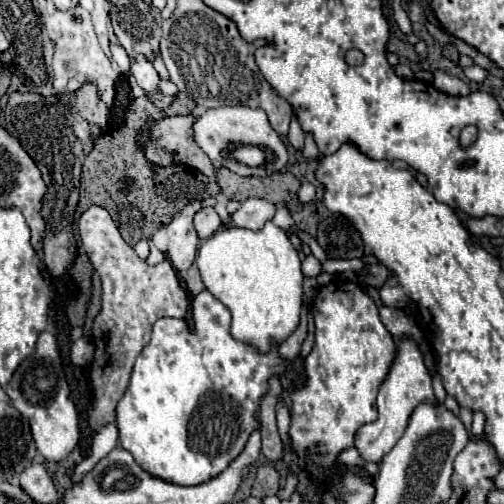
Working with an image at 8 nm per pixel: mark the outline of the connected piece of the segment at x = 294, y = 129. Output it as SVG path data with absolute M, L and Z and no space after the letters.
M296 117L292 119L292 123L290 123L290 133L288 133L288 143L294 147L294 149L302 149L304 147L304 131L302 131L302 127L298 125L298 121L296 121Z

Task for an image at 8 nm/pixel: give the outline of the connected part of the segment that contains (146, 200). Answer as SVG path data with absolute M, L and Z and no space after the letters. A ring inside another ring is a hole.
M146 95L136 97L128 109L124 125L96 139L94 151L86 157L86 163L82 167L80 203L76 207L76 219L90 205L106 207L114 217L114 223L122 231L126 243L132 247L140 239L150 239L162 225L168 225L178 209L184 207L184 201L200 201L200 193L204 201L218 193L218 183L214 179L208 179L190 167L152 167L150 163L146 163L146 157L136 147L136 137L140 135L146 139L146 131L142 127L146 125L148 117L163 119L166 113L158 109ZM124 177L130 177L134 181L128 191L120 191Z

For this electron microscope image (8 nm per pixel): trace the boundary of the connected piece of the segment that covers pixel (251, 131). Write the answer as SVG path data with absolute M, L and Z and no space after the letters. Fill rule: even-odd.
M242 105L208 109L206 113L202 113L194 121L192 131L194 131L194 141L212 159L212 163L214 165L220 165L220 167L226 167L226 169L234 171L236 175L244 175L244 177L252 177L252 175L266 177L266 175L272 175L272 173L280 171L288 163L286 147L284 147L280 135L270 127L268 117L266 117L266 113L262 109L250 109L250 107L242 107ZM230 145L256 145L256 147L260 147L266 153L266 161L260 167L248 167L244 163L238 163L236 159L230 159L224 153L224 149L228 149Z

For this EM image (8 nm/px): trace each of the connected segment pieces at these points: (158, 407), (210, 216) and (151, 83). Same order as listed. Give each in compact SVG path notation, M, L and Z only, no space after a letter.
M208 289L200 291L194 299L192 299L192 315L190 319L174 319L174 317L162 317L154 323L152 327L152 339L150 343L142 349L142 353L136 359L132 377L130 377L130 385L126 395L120 399L118 407L116 407L116 425L120 431L120 445L132 453L132 457L136 459L138 465L142 465L146 471L150 471L152 475L158 475L160 479L170 479L172 483L178 485L200 485L206 483L210 479L214 479L216 475L220 475L244 449L248 437L252 435L252 431L260 429L260 399L268 393L268 381L270 377L278 375L286 375L286 371L294 369L294 363L290 359L280 357L278 353L278 345L270 345L270 349L266 353L260 353L256 347L252 347L250 343L242 343L238 339L234 339L230 335L230 321L232 315L228 311L228 307L224 303L220 303Z
M202 207L194 215L194 229L200 239L208 239L210 235L214 235L220 229L220 225L222 225L222 221L220 221L218 213L214 211L214 207Z
M136 55L132 59L132 76L146 93L156 93L158 91L158 79L160 79L158 71L154 69L152 61L146 59L144 55Z

